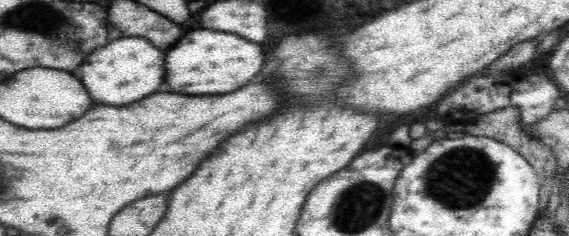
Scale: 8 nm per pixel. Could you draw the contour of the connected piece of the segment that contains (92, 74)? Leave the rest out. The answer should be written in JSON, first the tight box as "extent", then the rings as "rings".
{"extent":[81,36,165,106],"rings":[[[124,36],[121,40],[109,41],[103,48],[95,48],[87,62],[81,64],[81,70],[81,82],[95,102],[109,106],[125,106],[137,102],[137,98],[143,100],[145,96],[159,90],[165,78],[165,52],[139,36]]]}

